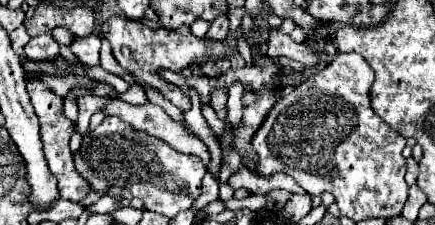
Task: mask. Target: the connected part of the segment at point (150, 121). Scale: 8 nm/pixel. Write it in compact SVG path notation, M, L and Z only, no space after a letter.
M85 94L85 96L77 96L77 104L79 109L79 115L75 122L76 131L84 138L87 136L88 132L88 123L95 114L95 112L107 112L107 114L113 114L113 116L119 116L125 124L129 124L129 126L133 126L135 130L143 130L143 132L147 132L147 134L151 134L151 136L155 136L155 138L159 138L159 140L163 140L163 142L167 142L173 150L177 150L177 152L183 152L183 154L195 154L195 156L199 156L201 160L203 160L203 164L207 164L209 166L209 162L211 162L211 154L209 154L209 148L197 138L197 136L193 136L183 124L177 124L177 122L173 122L167 114L165 114L165 110L161 108L161 106L155 106L155 104L143 104L143 106L133 106L133 104L127 104L127 102L123 102L123 100L119 100L119 98L97 98L97 96L91 96L91 94Z

